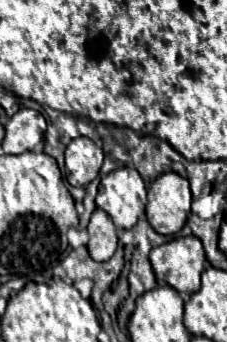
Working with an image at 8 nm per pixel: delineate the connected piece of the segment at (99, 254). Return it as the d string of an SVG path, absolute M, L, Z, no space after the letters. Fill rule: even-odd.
M96 209L88 224L88 253L94 261L108 261L118 245L116 227L110 219L110 215L102 209Z

